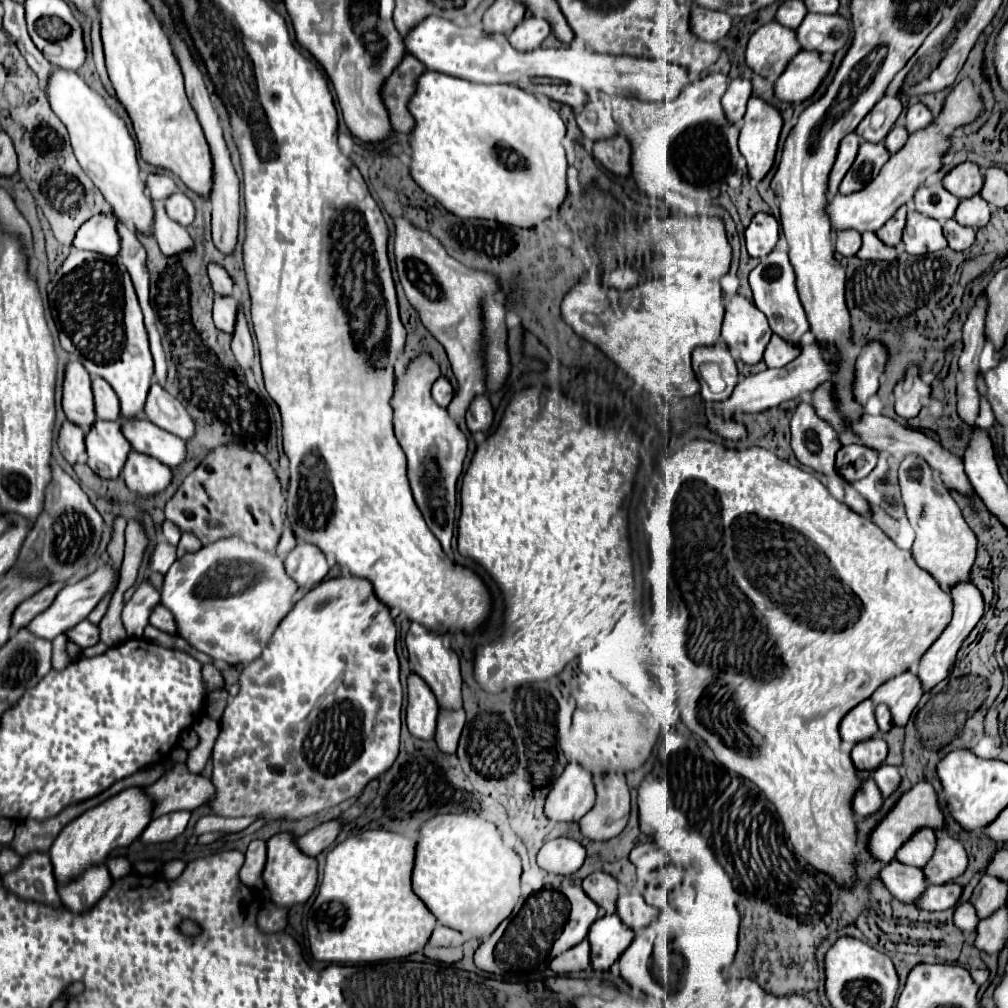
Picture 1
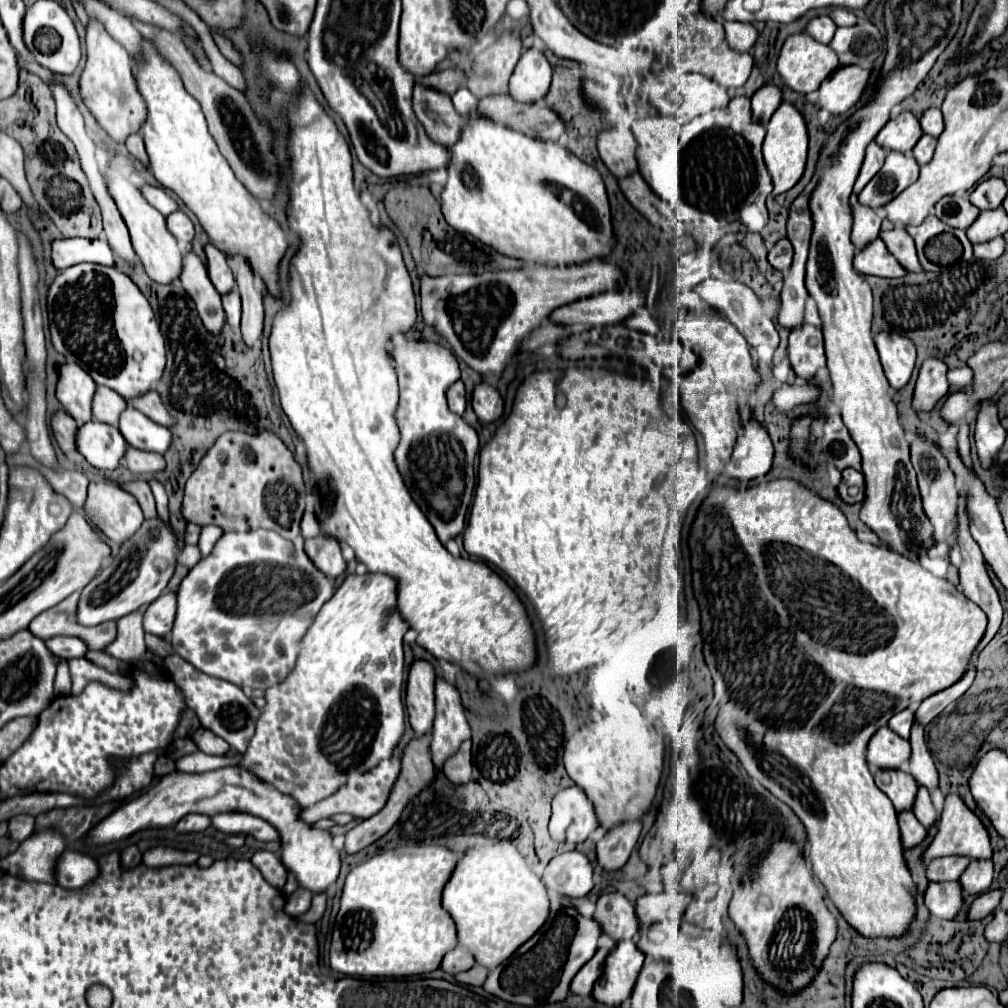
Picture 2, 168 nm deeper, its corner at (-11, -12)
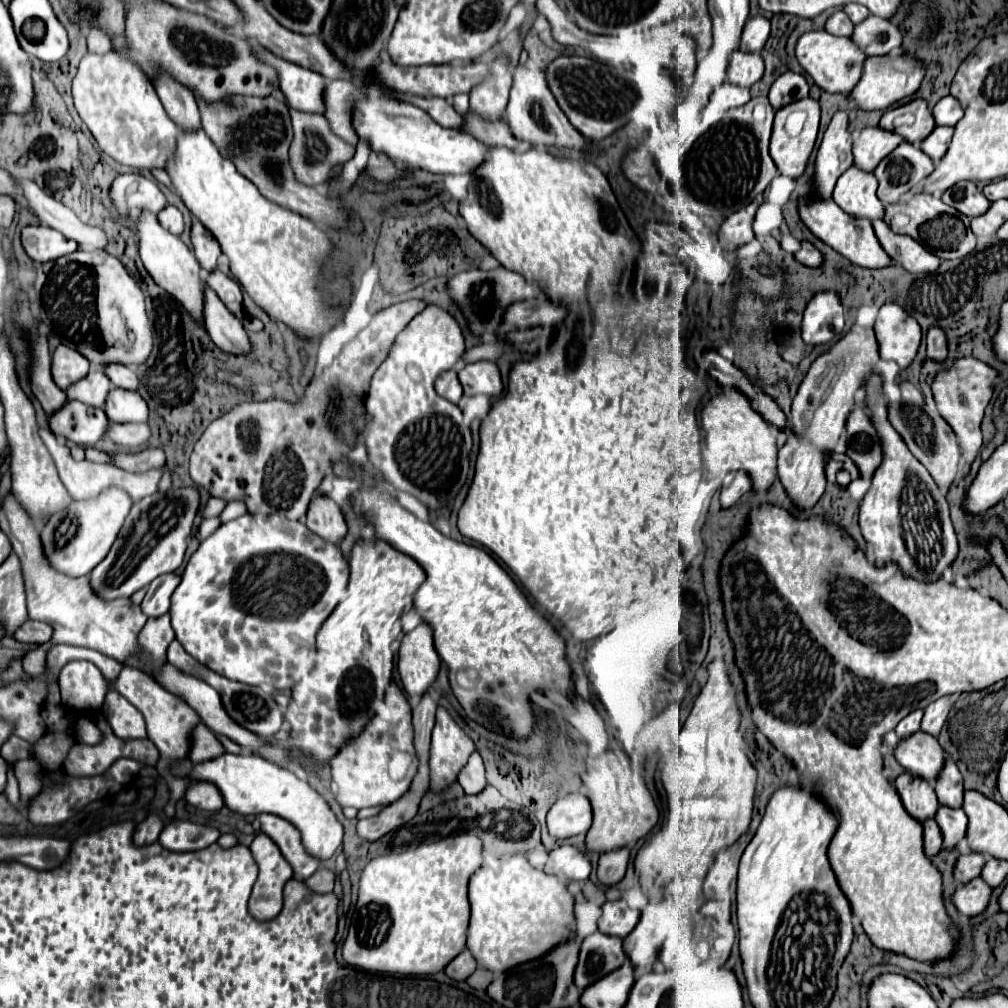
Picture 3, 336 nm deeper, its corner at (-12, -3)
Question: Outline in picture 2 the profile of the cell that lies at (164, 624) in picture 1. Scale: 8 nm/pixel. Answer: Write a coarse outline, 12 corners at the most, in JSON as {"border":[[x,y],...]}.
{"border":[[175,594],[151,602],[143,628],[169,636],[175,620]]}

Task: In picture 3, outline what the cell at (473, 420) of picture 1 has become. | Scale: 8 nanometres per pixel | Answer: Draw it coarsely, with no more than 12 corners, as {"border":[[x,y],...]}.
{"border":[[492,361],[468,363],[458,371],[464,395],[498,397],[502,379]]}

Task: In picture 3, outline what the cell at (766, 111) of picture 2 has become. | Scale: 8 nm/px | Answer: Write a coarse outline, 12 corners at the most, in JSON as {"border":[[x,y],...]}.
{"border":[[786,71],[772,83],[768,99],[774,109],[808,95],[800,73]]}

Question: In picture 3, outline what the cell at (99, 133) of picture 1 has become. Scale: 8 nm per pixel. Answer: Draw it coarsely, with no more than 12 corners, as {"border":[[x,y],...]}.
{"border":[[136,215],[142,263],[202,321],[200,265],[158,215]]}

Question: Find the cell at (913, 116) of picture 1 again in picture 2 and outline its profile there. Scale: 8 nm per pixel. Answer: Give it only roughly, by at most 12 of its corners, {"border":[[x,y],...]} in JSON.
{"border":[[929,108],[921,118],[925,134],[939,136],[945,128],[941,108]]}

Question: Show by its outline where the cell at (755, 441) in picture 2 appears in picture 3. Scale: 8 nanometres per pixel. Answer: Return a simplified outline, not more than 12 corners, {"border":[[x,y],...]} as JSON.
{"border":[[746,471],[728,473],[720,495],[722,507],[734,505],[750,489]]}

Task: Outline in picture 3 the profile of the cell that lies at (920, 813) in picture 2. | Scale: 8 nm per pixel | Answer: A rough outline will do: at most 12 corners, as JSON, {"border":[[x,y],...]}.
{"border":[[940,805],[936,823],[944,847],[954,847],[964,837],[964,811]]}

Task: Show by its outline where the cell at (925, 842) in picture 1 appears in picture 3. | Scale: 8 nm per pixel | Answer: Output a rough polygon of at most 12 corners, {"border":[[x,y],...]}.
{"border":[[980,853],[958,855],[954,883],[966,883],[980,875]]}

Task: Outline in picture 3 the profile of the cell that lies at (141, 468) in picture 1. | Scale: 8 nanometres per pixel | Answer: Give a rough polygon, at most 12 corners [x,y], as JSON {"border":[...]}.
{"border":[[112,423],[108,437],[122,447],[150,439],[146,423]]}

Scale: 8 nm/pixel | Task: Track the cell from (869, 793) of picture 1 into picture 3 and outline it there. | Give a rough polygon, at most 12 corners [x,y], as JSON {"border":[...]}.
{"border":[[924,819],[924,851],[932,857],[942,849],[934,819]]}

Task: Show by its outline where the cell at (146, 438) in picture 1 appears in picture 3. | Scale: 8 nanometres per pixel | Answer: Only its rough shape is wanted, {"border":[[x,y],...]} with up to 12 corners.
{"border":[[112,389],[106,415],[114,423],[148,423],[136,391]]}

